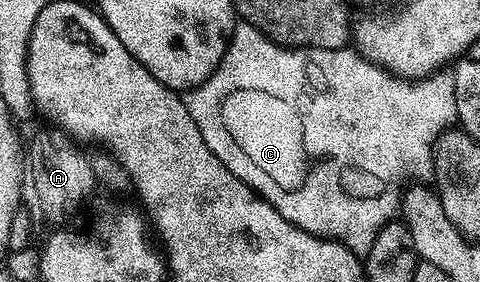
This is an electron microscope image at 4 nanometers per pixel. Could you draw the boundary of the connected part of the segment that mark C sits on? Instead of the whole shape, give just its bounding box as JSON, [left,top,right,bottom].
[185,23,458,251]

